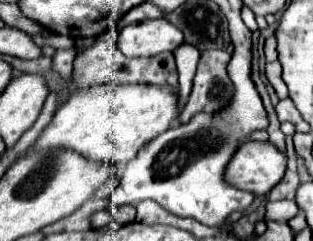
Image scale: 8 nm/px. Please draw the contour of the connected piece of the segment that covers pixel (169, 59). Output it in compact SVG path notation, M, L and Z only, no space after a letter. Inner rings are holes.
M108 31L102 37L94 41L92 47L88 47L84 53L80 53L74 61L74 83L78 89L102 85L102 83L152 83L152 85L170 85L176 87L176 63L172 53L160 53L158 57L148 57L148 59L130 59L120 53L118 45L118 33Z

